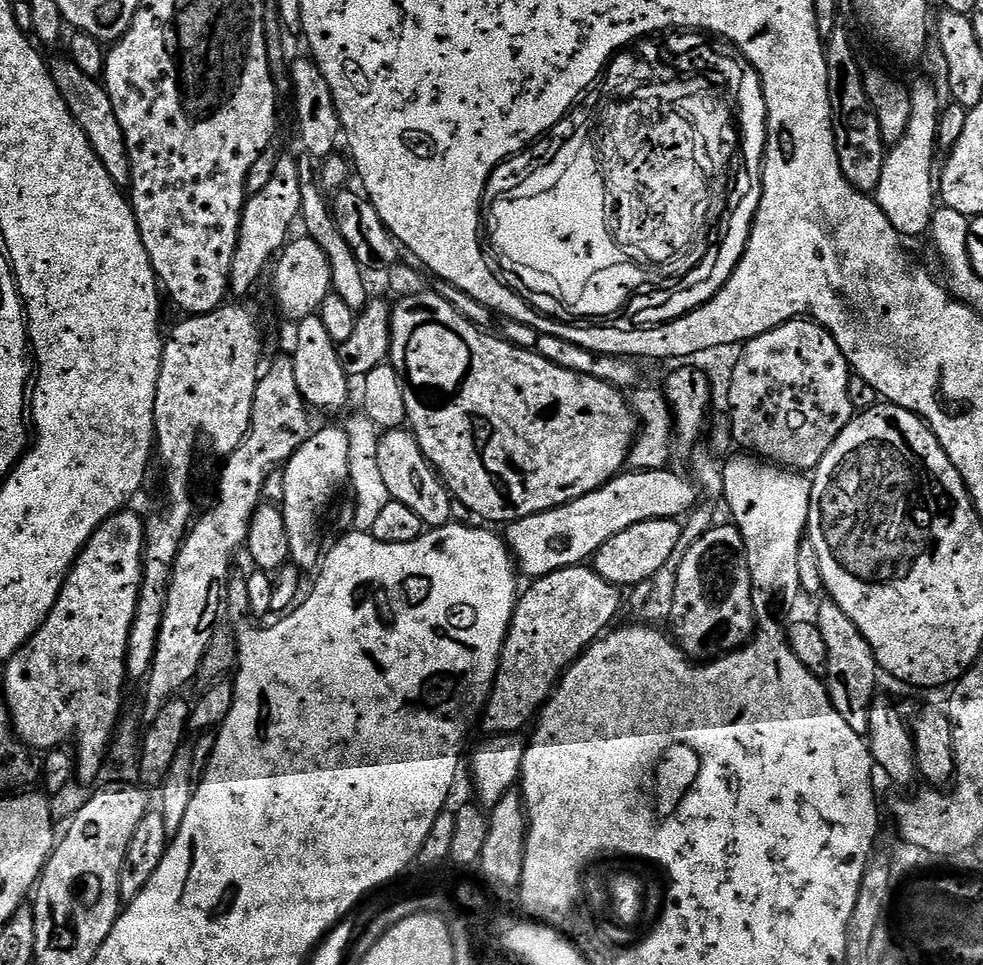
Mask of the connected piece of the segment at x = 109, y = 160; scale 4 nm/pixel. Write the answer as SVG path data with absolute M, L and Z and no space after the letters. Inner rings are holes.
M58 62L50 68L52 81L60 96L66 102L66 106L76 125L82 130L104 169L110 174L110 178L117 186L124 186L130 180L130 165L128 162L128 147L123 138L120 124L114 116L110 98L103 83L95 82L93 77L82 74L71 64Z

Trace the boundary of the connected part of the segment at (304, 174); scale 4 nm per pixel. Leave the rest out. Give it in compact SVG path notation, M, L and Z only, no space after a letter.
M299 157L297 159L299 185L302 193L302 204L300 206L300 222L304 224L305 235L319 246L328 258L331 272L331 291L339 297L352 313L360 313L370 298L364 284L365 275L360 265L355 260L350 248L341 236L333 216L331 214L327 199L324 200L324 188L320 182L321 163L313 158Z

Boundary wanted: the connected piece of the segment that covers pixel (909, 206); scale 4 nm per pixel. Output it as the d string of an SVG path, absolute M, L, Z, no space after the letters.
M916 80L909 85L910 114L902 137L885 155L879 184L874 199L883 214L901 237L922 235L929 229L936 208L932 160L936 153L936 128L940 115L938 94L928 80Z

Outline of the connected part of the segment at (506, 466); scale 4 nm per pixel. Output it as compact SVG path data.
M422 292L414 296L406 296L391 307L390 347L388 362L394 372L402 377L405 389L416 386L421 390L421 396L412 400L408 390L402 392L402 404L405 406L405 423L416 438L416 444L425 460L438 473L444 481L449 493L454 497L455 503L469 508L476 516L484 520L493 520L496 524L507 526L515 524L517 520L557 508L563 504L574 502L594 490L598 490L606 482L620 475L628 461L628 454L632 447L634 435L638 430L638 422L634 417L633 409L623 400L621 393L611 384L602 382L593 376L583 376L580 372L571 372L546 358L542 358L535 350L521 348L519 344L512 344L499 335L487 336L479 332L480 328L464 315L453 308L451 303L435 292Z

